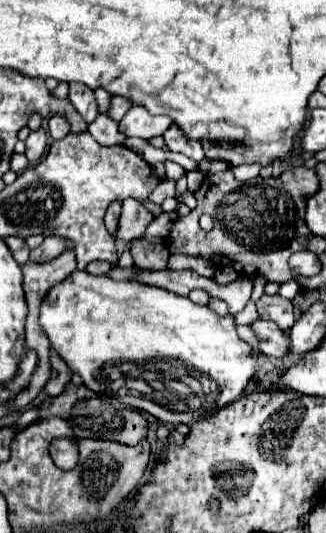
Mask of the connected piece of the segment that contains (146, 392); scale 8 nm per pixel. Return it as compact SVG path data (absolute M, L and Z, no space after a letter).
M78 271L50 289L40 307L40 325L50 345L64 357L68 367L82 377L88 389L112 395L120 399L120 403L142 409L162 423L178 425L208 417L212 413L212 401L196 393L200 399L196 411L170 409L168 391L160 391L150 385L148 379L142 379L144 375L138 373L138 365L144 363L138 361L180 359L202 375L210 375L210 379L226 389L226 401L218 401L218 407L238 399L250 379L260 371L258 359L252 359L252 347L238 337L230 313L216 315L210 307L196 305L188 297L138 281L112 281L106 275L94 277L86 271Z

